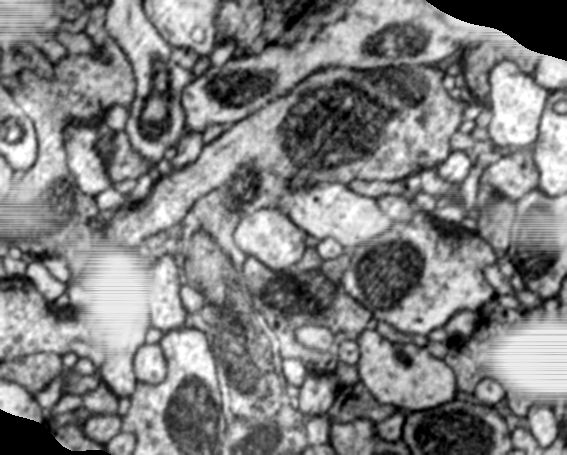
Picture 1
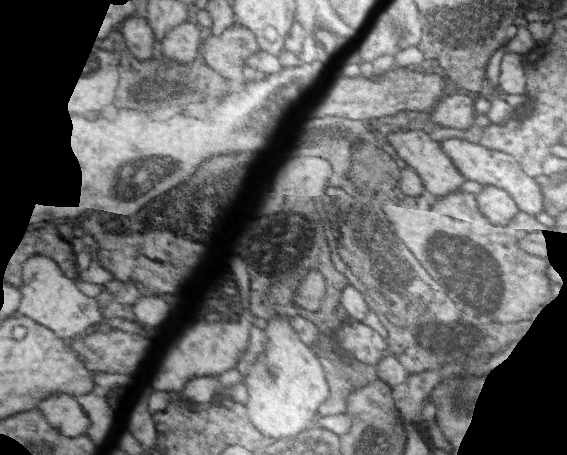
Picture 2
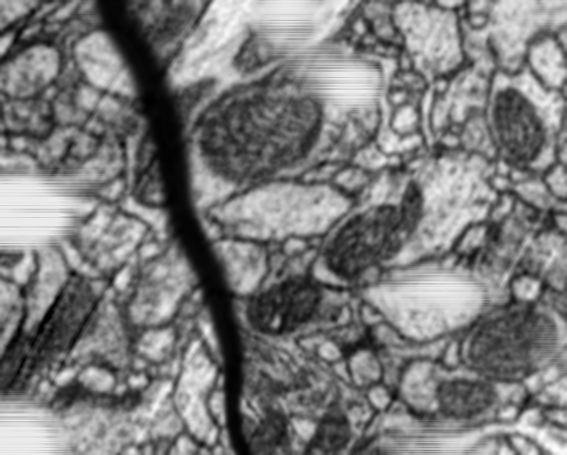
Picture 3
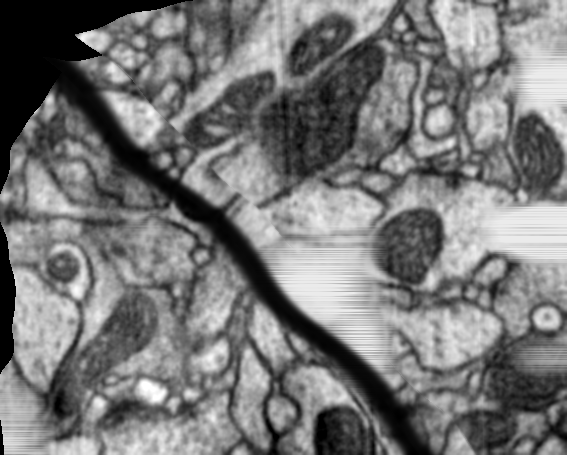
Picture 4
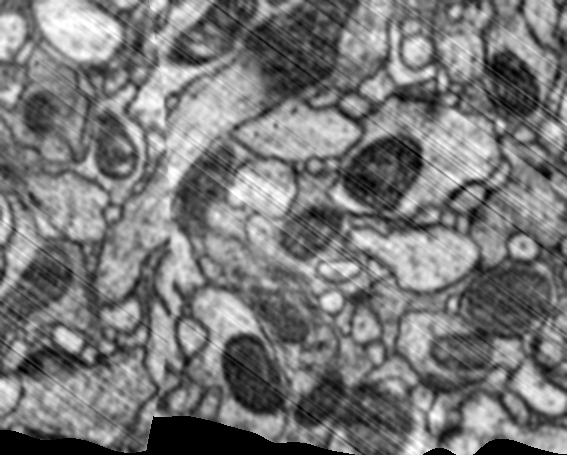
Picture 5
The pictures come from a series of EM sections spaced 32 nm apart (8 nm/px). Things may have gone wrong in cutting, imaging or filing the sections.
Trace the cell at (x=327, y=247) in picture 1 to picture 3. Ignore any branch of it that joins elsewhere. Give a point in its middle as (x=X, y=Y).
(x=294, y=246)

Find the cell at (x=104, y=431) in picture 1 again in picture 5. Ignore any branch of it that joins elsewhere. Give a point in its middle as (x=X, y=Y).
(x=188, y=396)

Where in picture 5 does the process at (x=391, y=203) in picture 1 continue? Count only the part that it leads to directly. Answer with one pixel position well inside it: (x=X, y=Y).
(x=352, y=104)

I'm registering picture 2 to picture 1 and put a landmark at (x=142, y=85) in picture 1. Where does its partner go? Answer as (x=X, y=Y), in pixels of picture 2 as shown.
(x=341, y=27)

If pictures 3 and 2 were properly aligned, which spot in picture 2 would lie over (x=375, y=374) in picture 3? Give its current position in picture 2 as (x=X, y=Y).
(x=371, y=358)

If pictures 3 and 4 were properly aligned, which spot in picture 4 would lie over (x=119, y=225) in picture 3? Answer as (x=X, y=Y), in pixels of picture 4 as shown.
(x=169, y=235)

